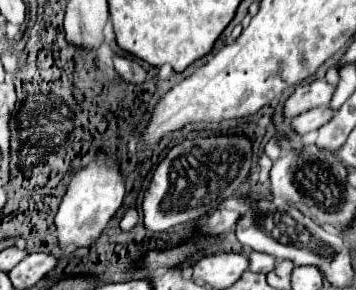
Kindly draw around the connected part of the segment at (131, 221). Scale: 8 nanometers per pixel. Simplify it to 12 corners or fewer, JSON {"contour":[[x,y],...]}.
{"contour":[[129,208],[121,220],[121,230],[129,232],[139,222],[139,212]]}

